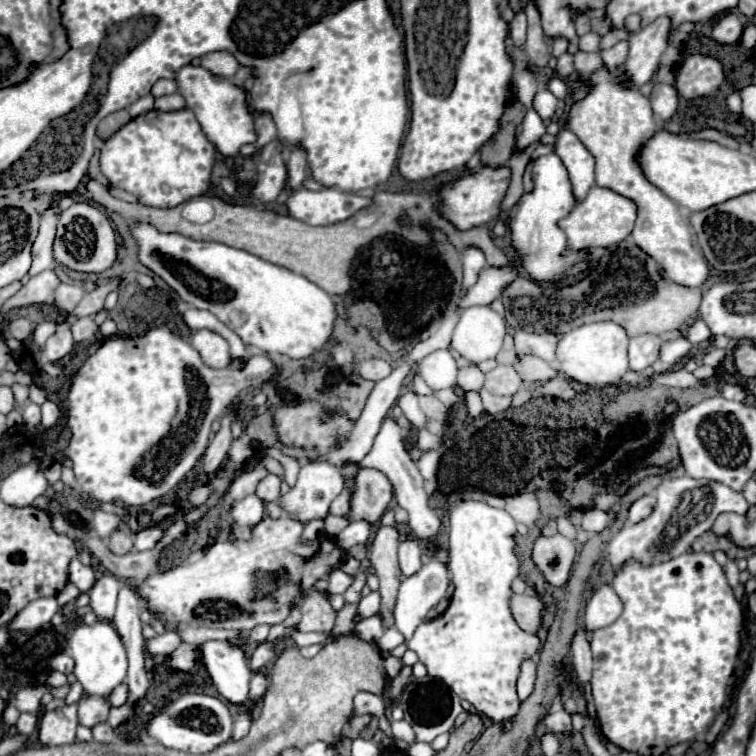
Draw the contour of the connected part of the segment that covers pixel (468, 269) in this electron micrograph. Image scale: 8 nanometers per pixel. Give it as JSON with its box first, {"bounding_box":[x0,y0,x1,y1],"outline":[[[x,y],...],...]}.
{"bounding_box":[461,245,487,289],"outline":[[[467,245],[461,251],[461,261],[463,261],[463,281],[467,289],[477,281],[477,273],[487,265],[487,261],[485,261],[485,253],[475,245]]]}

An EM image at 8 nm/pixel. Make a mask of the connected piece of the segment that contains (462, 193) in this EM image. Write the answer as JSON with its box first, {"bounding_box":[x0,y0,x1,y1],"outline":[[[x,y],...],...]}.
{"bounding_box":[439,167,511,229],"outline":[[[483,167],[471,175],[465,175],[459,181],[445,183],[441,189],[441,197],[439,197],[445,203],[445,217],[453,221],[459,229],[471,229],[475,225],[489,223],[491,219],[495,221],[501,215],[499,203],[509,185],[509,175],[511,175],[509,167],[499,167],[499,169]]]}

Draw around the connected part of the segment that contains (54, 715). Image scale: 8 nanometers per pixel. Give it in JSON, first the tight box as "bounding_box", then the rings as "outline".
{"bounding_box":[39,703,79,745],"outline":[[[79,703],[45,711],[39,721],[39,741],[43,745],[75,743]]]}

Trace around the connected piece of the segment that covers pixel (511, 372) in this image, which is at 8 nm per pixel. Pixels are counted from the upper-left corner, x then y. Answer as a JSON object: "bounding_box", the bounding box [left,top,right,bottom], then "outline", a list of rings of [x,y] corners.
{"bounding_box":[485,365,515,395],"outline":[[[499,365],[485,375],[485,389],[493,395],[515,395],[515,369],[511,365]]]}

